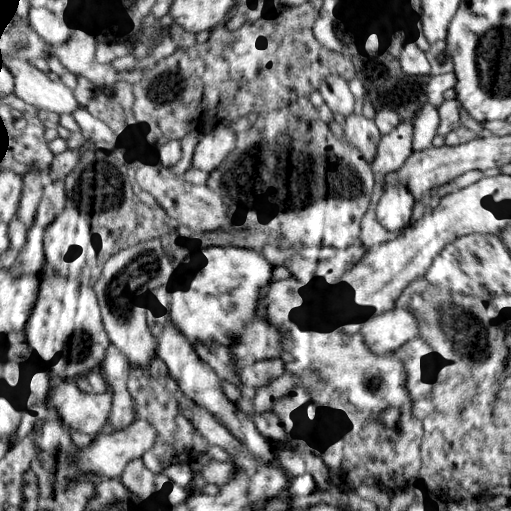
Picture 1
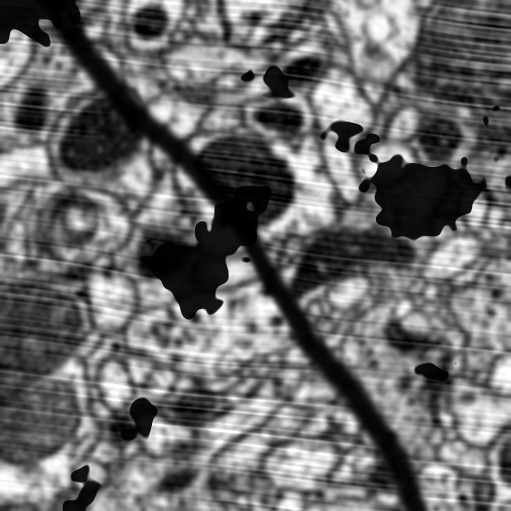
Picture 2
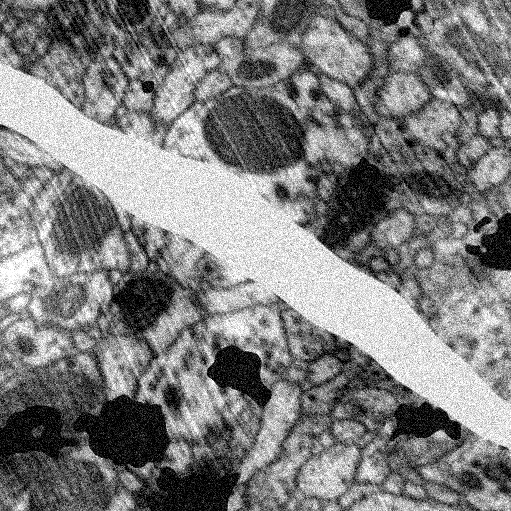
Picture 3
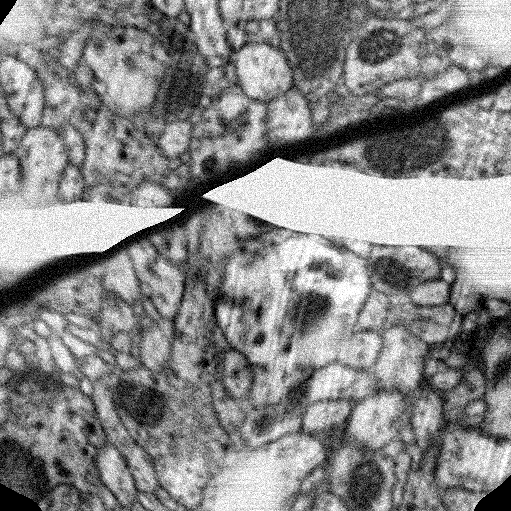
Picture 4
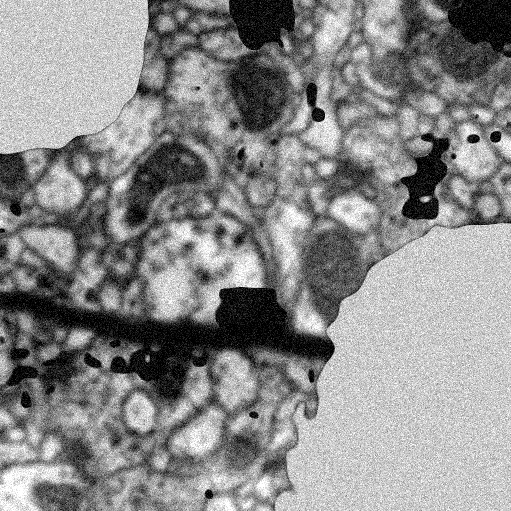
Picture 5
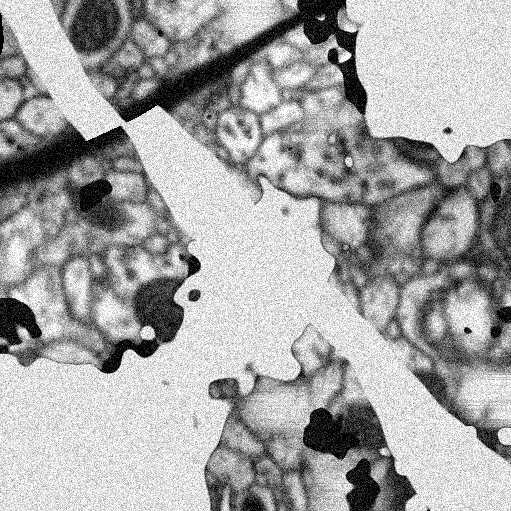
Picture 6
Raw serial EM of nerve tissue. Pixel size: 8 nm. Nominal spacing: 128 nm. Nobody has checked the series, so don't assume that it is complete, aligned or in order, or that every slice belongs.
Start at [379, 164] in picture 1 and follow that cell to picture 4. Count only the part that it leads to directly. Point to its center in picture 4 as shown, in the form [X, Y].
[201, 4]

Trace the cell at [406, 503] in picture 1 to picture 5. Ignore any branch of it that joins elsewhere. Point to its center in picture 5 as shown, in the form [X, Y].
[1, 452]

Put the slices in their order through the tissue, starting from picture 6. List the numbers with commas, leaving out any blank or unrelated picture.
6, 2, 3, 4, 5, 1

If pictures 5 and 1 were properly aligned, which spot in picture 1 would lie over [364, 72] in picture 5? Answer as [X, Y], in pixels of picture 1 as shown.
[107, 88]

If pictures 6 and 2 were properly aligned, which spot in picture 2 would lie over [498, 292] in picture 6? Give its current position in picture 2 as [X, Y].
[27, 264]

